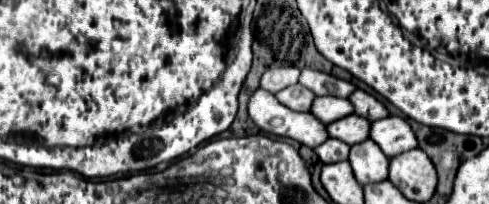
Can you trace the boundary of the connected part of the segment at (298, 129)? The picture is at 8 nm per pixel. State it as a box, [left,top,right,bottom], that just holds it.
[248,88,326,148]

